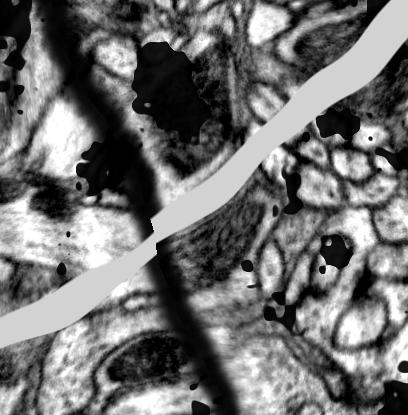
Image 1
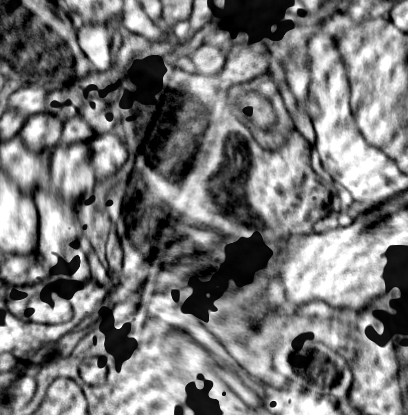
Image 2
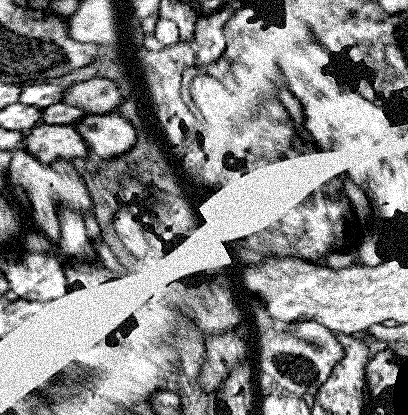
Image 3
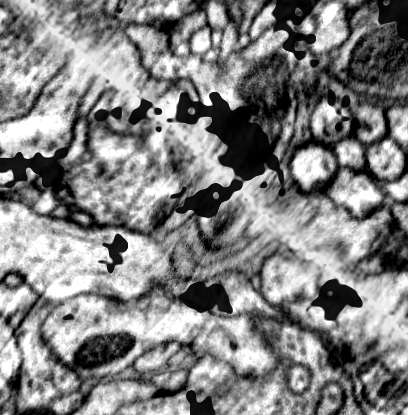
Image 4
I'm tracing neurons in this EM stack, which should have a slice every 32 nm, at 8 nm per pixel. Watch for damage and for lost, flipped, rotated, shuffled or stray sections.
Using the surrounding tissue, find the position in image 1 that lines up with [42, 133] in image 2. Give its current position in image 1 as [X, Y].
[353, 169]

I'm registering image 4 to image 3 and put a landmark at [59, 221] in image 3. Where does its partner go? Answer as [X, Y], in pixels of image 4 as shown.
[348, 250]

